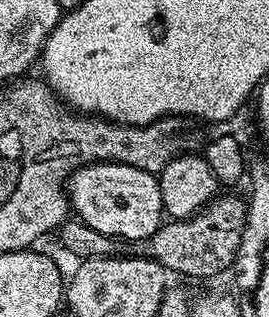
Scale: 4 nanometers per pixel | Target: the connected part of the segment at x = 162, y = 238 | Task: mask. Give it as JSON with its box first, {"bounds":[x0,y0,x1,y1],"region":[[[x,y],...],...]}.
{"bounds":[59,194,246,276],"region":[[[221,194],[200,208],[194,216],[162,223],[155,234],[142,240],[118,240],[115,236],[99,234],[99,230],[91,230],[91,226],[87,226],[82,220],[69,218],[61,225],[59,237],[61,236],[62,246],[71,255],[77,256],[78,261],[104,256],[138,256],[144,260],[154,260],[169,274],[178,272],[181,276],[213,276],[224,268],[234,267],[245,229],[246,207],[246,201],[242,197],[240,200],[237,196]]]}

